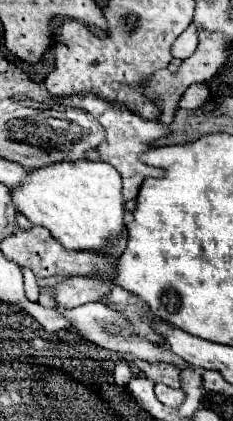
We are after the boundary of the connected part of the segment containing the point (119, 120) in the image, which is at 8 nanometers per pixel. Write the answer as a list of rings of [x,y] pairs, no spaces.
[[[77,94],[77,96],[67,96],[63,100],[65,106],[77,106],[77,108],[83,108],[87,110],[89,114],[93,114],[99,124],[105,128],[107,136],[105,140],[101,142],[101,146],[97,148],[97,152],[101,154],[101,160],[111,164],[123,178],[123,196],[125,200],[135,200],[137,194],[139,194],[139,188],[143,184],[145,178],[153,176],[153,178],[161,178],[165,174],[165,170],[161,168],[155,168],[155,166],[149,166],[149,164],[143,164],[141,162],[141,154],[147,152],[149,148],[153,148],[153,142],[163,138],[163,136],[169,136],[171,134],[171,128],[167,124],[161,124],[161,122],[149,122],[133,112],[129,112],[127,108],[121,108],[117,104],[109,104],[93,94]]]

